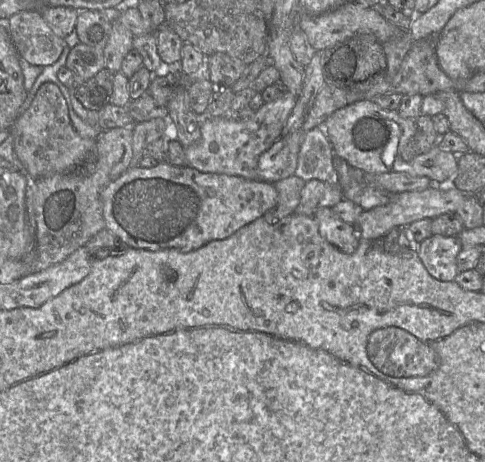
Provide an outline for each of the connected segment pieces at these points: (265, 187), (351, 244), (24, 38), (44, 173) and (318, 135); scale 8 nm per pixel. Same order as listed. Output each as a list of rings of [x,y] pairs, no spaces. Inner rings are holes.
[[[159,162],[152,168],[130,167],[101,192],[105,229],[115,235],[125,248],[159,251],[177,249],[194,251],[211,241],[223,240],[243,226],[262,217],[275,207],[278,192],[273,183],[249,180],[241,176],[204,173],[189,166]]]
[[[331,207],[318,209],[313,217],[318,222],[320,235],[326,241],[343,253],[355,252],[360,240],[355,225],[341,220]]]
[[[21,11],[8,18],[8,32],[20,57],[37,66],[47,66],[55,63],[61,56],[65,44],[65,37],[59,36],[57,31],[44,19],[39,11]]]
[[[51,82],[41,85],[29,108],[20,114],[10,128],[13,137],[13,147],[16,156],[24,165],[24,172],[35,181],[53,174],[73,174],[77,176],[90,175],[97,166],[98,149],[95,139],[82,138],[73,127],[66,100],[60,89]]]
[[[323,123],[305,133],[294,175],[305,181],[316,179],[337,183],[334,153],[328,138],[323,133]]]

